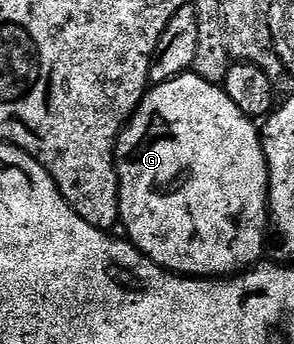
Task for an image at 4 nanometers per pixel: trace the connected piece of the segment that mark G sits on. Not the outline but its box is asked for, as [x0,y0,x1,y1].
[114,74,270,278]

